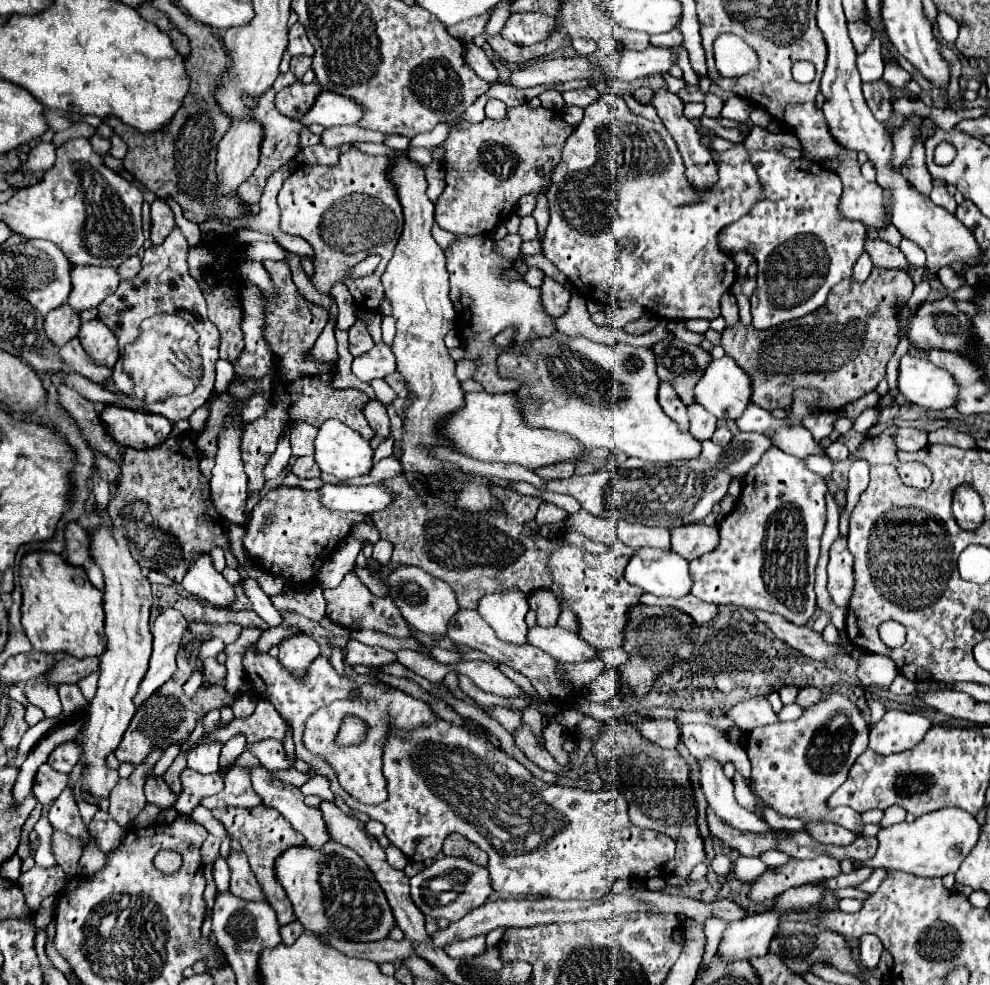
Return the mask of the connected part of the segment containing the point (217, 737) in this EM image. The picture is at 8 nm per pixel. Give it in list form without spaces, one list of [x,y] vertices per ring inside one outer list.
[[[258,701],[256,711],[247,719],[233,719],[225,728],[213,732],[212,740],[225,743],[237,734],[243,734],[247,738],[247,743],[252,744],[260,739],[278,739],[282,741],[288,731],[286,721],[272,703],[268,701]]]

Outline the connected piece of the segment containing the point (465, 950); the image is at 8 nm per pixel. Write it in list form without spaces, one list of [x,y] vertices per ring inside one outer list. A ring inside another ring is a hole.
[[[478,935],[478,937],[470,937],[464,941],[456,941],[444,947],[444,951],[454,957],[454,959],[462,959],[462,957],[476,957],[480,953],[484,953],[486,949],[486,935]]]

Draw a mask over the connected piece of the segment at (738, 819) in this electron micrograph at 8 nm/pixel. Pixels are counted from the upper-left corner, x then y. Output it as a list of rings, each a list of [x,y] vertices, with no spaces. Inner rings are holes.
[[[700,761],[702,775],[702,791],[708,799],[708,805],[714,809],[718,819],[738,831],[766,831],[770,825],[764,823],[758,815],[750,813],[734,799],[734,785],[724,777],[722,767],[714,765],[714,761]]]

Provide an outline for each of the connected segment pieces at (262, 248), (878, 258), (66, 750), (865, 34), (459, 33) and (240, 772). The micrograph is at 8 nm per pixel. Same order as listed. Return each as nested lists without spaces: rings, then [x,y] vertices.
[[[248,243],[246,259],[272,259],[272,261],[288,261],[288,253],[278,243]]]
[[[868,239],[868,241],[864,243],[864,249],[868,251],[874,267],[910,271],[910,263],[906,261],[904,253],[902,253],[900,249],[896,249],[894,245],[882,241],[882,239]]]
[[[70,741],[70,743],[66,743],[66,745],[58,745],[58,747],[50,753],[48,765],[50,765],[52,769],[62,771],[62,773],[68,775],[68,773],[72,771],[72,767],[78,763],[78,759],[80,759],[80,749],[78,749],[78,745],[76,745],[74,741]]]
[[[848,23],[848,31],[854,43],[854,49],[862,53],[868,47],[868,43],[872,41],[872,27],[868,23]]]
[[[490,15],[488,17],[472,17],[468,21],[460,21],[460,23],[452,25],[452,27],[448,27],[448,33],[452,37],[456,37],[458,41],[462,41],[462,43],[470,43],[476,35],[484,33],[484,25],[488,23],[488,19],[490,19]]]
[[[234,765],[228,775],[224,775],[224,791],[218,795],[206,797],[202,801],[204,807],[256,807],[262,799],[256,795],[250,783],[250,769]]]

